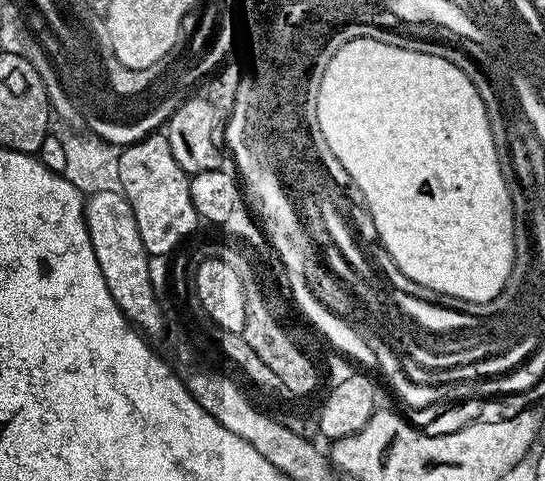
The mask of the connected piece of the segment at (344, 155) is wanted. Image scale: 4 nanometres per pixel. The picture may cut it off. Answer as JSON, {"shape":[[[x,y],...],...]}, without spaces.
{"shape":[[[364,36],[346,44],[338,44],[335,58],[331,58],[331,63],[324,71],[323,82],[320,83],[318,118],[319,130],[323,130],[323,139],[327,141],[331,154],[339,158],[343,170],[347,170],[349,178],[355,182],[355,186],[359,186],[363,194],[369,208],[368,219],[373,220],[371,228],[380,247],[385,248],[395,266],[407,278],[419,282],[419,286],[427,286],[443,294],[450,301],[463,300],[466,305],[491,302],[491,298],[500,294],[511,274],[515,258],[511,194],[508,193],[502,171],[499,170],[498,155],[492,141],[493,126],[487,118],[483,98],[479,98],[475,86],[471,86],[471,78],[467,78],[459,66],[451,66],[447,58],[435,58],[435,54],[415,54],[415,50],[399,50],[399,46],[387,46],[387,42],[377,36]]]}

